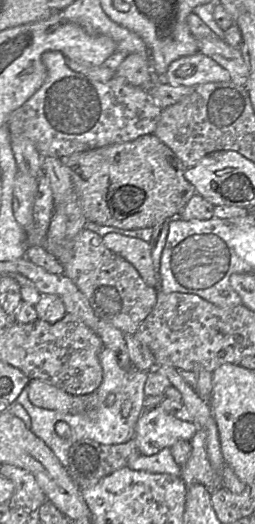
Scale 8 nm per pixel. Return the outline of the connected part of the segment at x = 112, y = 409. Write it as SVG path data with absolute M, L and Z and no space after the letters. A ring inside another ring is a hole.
M104 345L99 353L99 361L103 369L103 380L100 386L90 393L89 409L84 412L70 414L39 408L30 402L27 388L16 400L31 418L30 430L53 451L65 468L68 466L69 450L79 440L91 439L100 444L114 445L134 438L135 425L144 412L144 385L148 372L133 366L123 367L114 351ZM110 393L116 395L116 401L113 405L106 405L106 398Z

